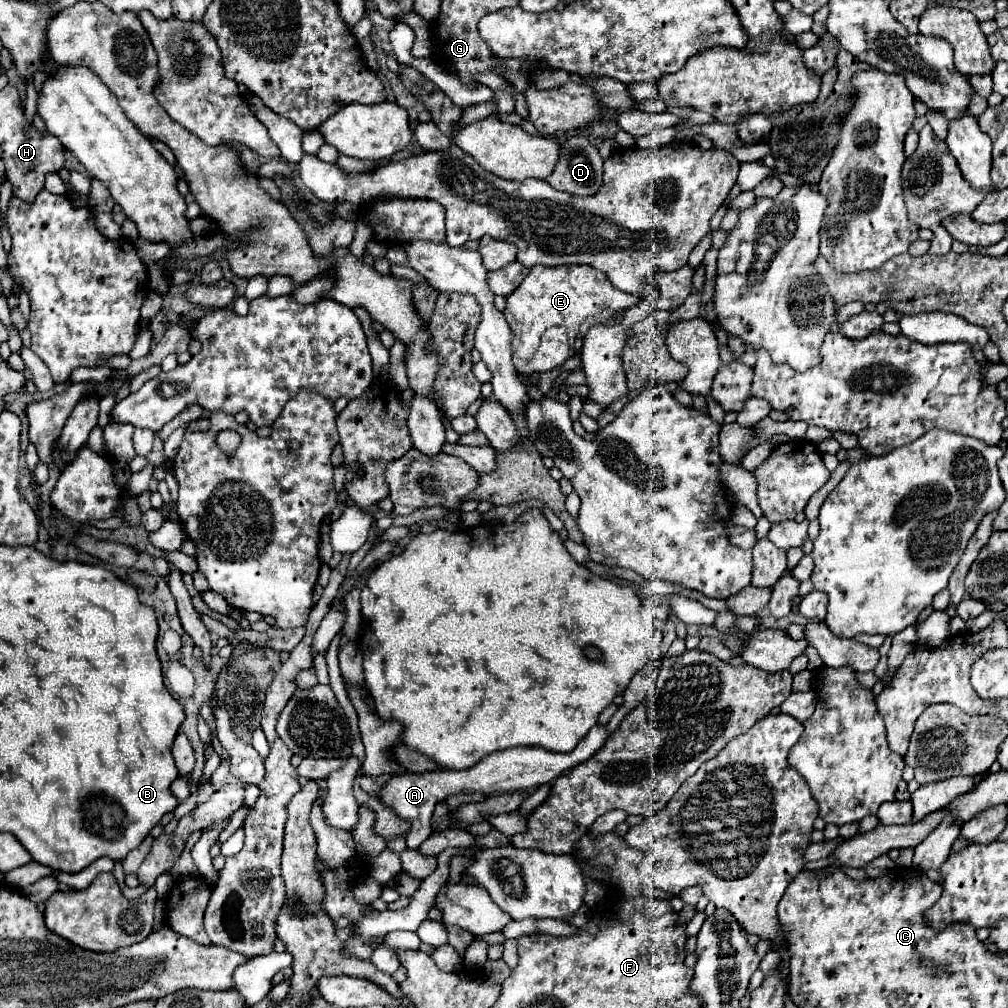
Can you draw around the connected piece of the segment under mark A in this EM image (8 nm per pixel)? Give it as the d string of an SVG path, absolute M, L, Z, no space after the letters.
M595 726L579 746L571 754L551 754L549 750L541 748L511 748L503 752L491 754L491 758L483 758L479 764L475 764L469 770L433 770L433 772L423 772L423 774L395 774L379 792L379 800L393 808L401 818L411 820L411 832L406 837L406 847L418 849L423 840L431 834L431 819L433 808L437 802L453 796L453 794L507 794L507 792L517 792L523 788L533 788L547 784L561 776L563 772L571 770L573 766L589 760L607 740L607 730L605 726Z

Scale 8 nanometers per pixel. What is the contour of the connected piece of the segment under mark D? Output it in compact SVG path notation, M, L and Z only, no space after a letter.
M565 136L559 142L559 162L547 176L557 190L591 196L599 190L603 176L603 158L585 136Z

